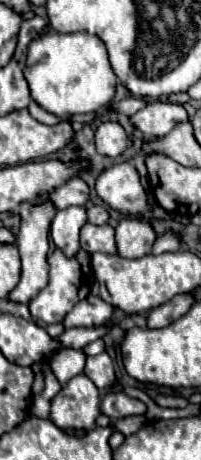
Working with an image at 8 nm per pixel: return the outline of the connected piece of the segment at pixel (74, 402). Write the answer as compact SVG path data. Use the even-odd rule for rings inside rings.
M84 374L74 376L52 400L50 420L62 430L92 430L96 426L98 416L100 390Z

